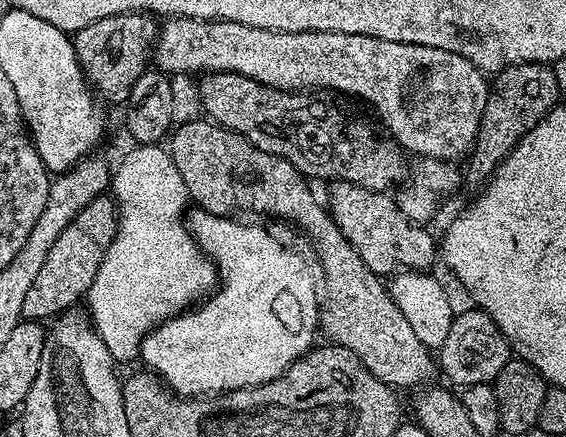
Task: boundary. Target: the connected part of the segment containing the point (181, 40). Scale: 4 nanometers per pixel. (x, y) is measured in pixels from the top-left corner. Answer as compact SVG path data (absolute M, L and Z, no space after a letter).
M170 18L161 25L160 31L152 45L152 60L161 71L167 74L174 72L235 72L241 76L252 78L261 84L267 84L273 88L289 88L291 90L318 90L314 88L331 88L334 92L347 92L350 96L359 96L367 100L378 111L382 124L387 128L389 135L397 143L401 144L407 153L428 160L448 160L458 162L474 147L474 141L478 138L480 118L484 114L486 99L490 93L487 77L481 68L477 68L468 58L460 58L460 54L452 54L448 50L440 50L432 46L420 46L419 44L405 44L404 42L384 42L384 38L368 38L364 34L344 34L343 32L277 32L276 30L260 30L256 26L240 26L240 22L228 22L227 20L184 20Z

